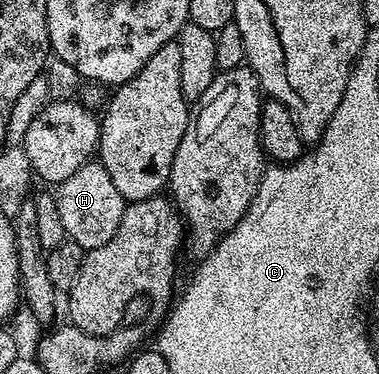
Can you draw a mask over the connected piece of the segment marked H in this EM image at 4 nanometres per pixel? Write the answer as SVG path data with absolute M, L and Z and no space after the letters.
M89 160L87 165L74 171L70 179L55 186L54 196L67 240L78 242L87 251L102 247L110 243L110 239L114 239L122 223L126 202L124 196L118 191L118 187L114 187L106 167L101 165L99 160Z

